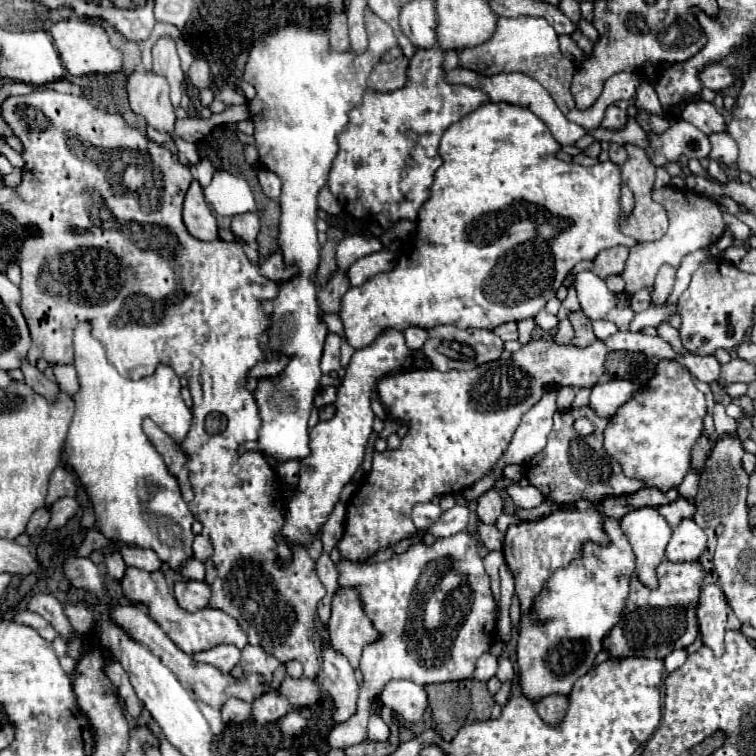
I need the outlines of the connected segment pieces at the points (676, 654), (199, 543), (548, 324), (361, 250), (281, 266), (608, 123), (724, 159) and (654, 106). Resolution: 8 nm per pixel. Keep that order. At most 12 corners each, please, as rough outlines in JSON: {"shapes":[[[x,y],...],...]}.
{"shapes":[[[685,649],[671,651],[663,659],[665,671],[679,669],[687,659]],[[205,535],[193,541],[193,553],[199,561],[213,555],[213,545]],[[547,311],[535,317],[543,331],[557,325],[557,317],[549,315]],[[365,235],[345,237],[335,253],[339,271],[383,249]],[[275,251],[259,271],[271,281],[285,281],[295,273],[287,267],[281,253]],[[609,105],[601,127],[619,129],[627,121],[627,111]],[[713,133],[709,157],[721,165],[737,161],[737,143],[727,133]],[[639,85],[635,107],[663,115],[653,85]]]}

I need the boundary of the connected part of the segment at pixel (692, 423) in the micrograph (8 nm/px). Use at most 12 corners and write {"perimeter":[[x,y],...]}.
{"perimeter":[[661,359],[609,419],[603,449],[667,493],[691,469],[705,395]]}

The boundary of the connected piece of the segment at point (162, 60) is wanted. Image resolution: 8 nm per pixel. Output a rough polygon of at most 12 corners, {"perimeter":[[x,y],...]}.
{"perimeter":[[163,37],[153,45],[153,71],[167,79],[171,103],[183,97],[183,69],[175,41]]}

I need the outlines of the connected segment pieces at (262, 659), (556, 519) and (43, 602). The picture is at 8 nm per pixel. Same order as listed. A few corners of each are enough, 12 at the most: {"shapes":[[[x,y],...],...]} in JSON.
{"shapes":[[[247,645],[241,665],[245,675],[273,675],[279,661],[263,647]],[[597,505],[509,525],[505,563],[529,613],[547,579],[609,545]],[[51,593],[31,597],[29,611],[47,619],[65,641],[73,627]]]}

